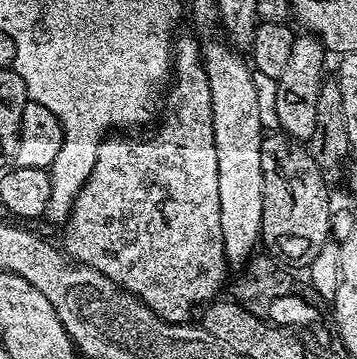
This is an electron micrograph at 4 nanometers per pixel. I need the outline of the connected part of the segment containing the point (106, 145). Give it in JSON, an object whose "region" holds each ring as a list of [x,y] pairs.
{"region":[[[189,37],[183,38],[178,45],[176,42],[171,69],[175,77],[177,73],[177,82],[168,86],[169,94],[167,89],[163,97],[165,122],[150,141],[106,136],[97,152],[95,167],[79,191],[69,218],[63,223],[59,245],[70,261],[89,265],[107,275],[111,283],[139,298],[164,321],[185,323],[190,320],[189,312],[196,305],[204,306],[220,294],[217,292],[225,281],[227,262],[220,226],[219,162],[213,130],[213,103],[202,46],[197,46]]]}

